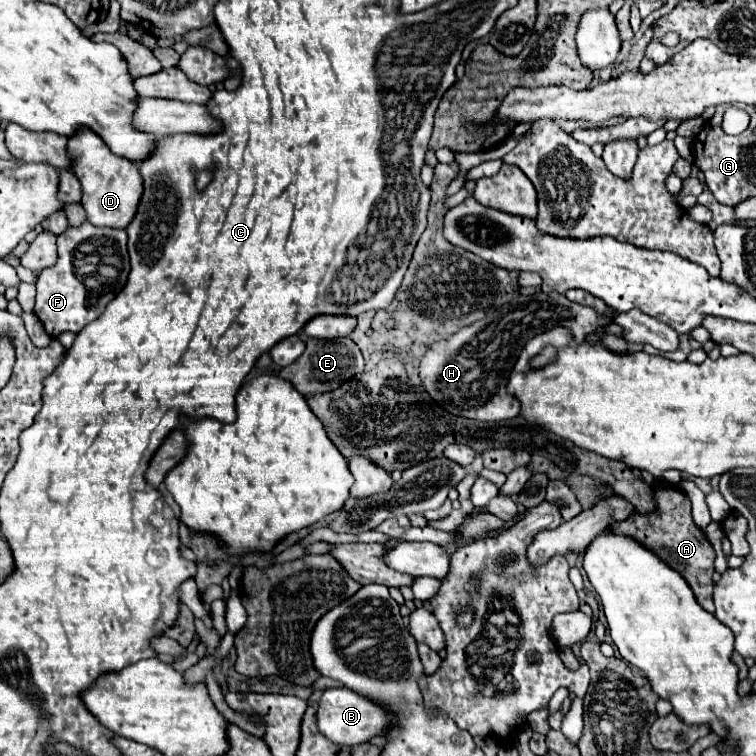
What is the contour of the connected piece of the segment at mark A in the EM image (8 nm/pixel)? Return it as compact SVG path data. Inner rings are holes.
M658 483L656 493L654 493L654 501L658 503L656 513L650 513L650 515L634 513L630 519L626 519L622 523L614 523L608 531L630 535L630 537L638 539L644 547L654 551L664 563L668 563L672 569L676 569L688 581L688 585L692 587L698 603L708 613L714 613L714 603L712 603L714 581L712 581L712 573L714 573L716 553L714 553L710 541L706 539L704 531L698 529L696 523L692 521L688 495L684 491L680 491L680 489L674 489L674 487L676 485Z

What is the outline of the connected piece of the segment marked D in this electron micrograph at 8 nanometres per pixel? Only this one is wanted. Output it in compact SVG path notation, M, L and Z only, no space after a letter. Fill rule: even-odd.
M80 129L74 137L68 139L68 153L76 161L72 173L82 185L82 207L86 209L88 221L96 227L126 229L130 219L134 219L134 211L138 211L138 199L142 197L142 177L138 165L114 155L90 129Z

